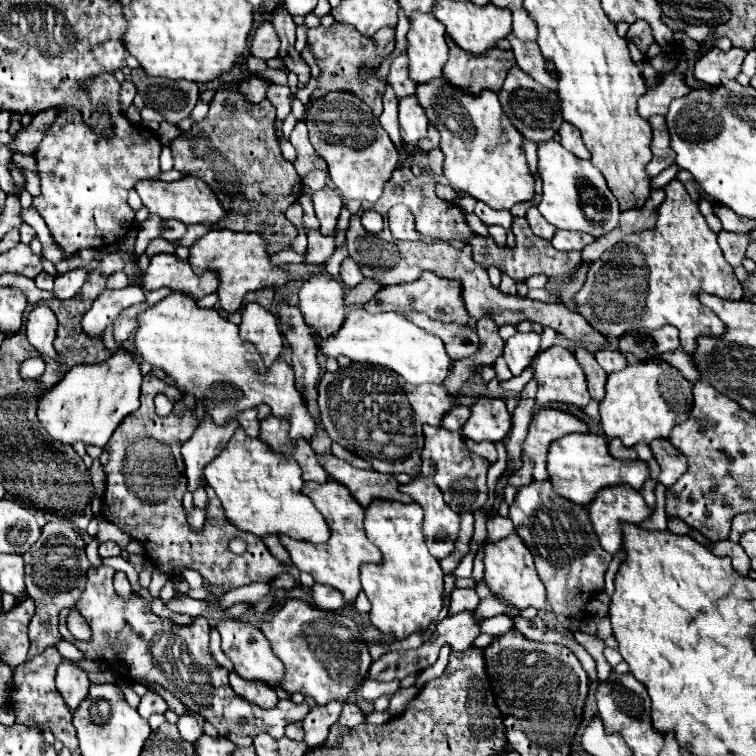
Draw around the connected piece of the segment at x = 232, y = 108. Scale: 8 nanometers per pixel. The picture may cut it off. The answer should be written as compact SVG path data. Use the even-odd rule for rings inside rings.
M219 90L209 102L209 114L205 120L195 124L187 136L179 136L171 142L175 170L183 174L197 176L209 184L213 194L219 198L225 208L225 218L217 222L215 228L229 228L237 232L259 232L269 242L269 252L289 250L293 240L297 238L295 226L285 218L285 210L303 194L303 184L293 164L287 162L279 150L279 140L275 132L275 106L265 98L257 104L239 96L239 90Z

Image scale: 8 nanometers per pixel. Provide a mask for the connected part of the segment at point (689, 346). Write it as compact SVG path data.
M673 178L665 186L665 200L657 210L657 224L651 230L643 230L639 234L627 236L623 242L619 242L615 248L607 250L599 262L593 262L587 272L587 280L583 288L575 294L575 302L579 306L579 314L585 316L585 320L605 338L615 340L619 336L613 336L613 324L625 324L631 330L653 330L661 328L665 324L671 324L679 328L679 340L681 348L685 352L695 350L695 336L701 334L713 334L719 336L723 330L723 322L707 308L701 306L697 292L709 292L717 294L721 298L741 300L741 284L737 282L733 268L725 262L723 252L717 244L717 234L709 228L703 214L697 208L697 202L691 200L681 180Z

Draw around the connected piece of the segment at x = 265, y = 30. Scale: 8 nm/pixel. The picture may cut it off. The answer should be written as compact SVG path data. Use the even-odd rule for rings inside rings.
M265 20L255 32L255 38L251 44L251 54L257 58L269 60L269 58L277 58L279 48L281 48L281 40L279 40L273 24L269 20Z

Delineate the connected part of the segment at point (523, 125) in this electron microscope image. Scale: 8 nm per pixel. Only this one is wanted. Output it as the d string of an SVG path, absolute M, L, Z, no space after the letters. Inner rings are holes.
M517 64L511 66L511 70L507 72L505 84L499 90L499 102L503 112L511 118L513 126L523 134L523 138L539 142L539 140L547 140L553 138L553 134L559 130L563 118L559 118L557 112L557 100L555 100L555 92L537 84L529 74L525 74Z

